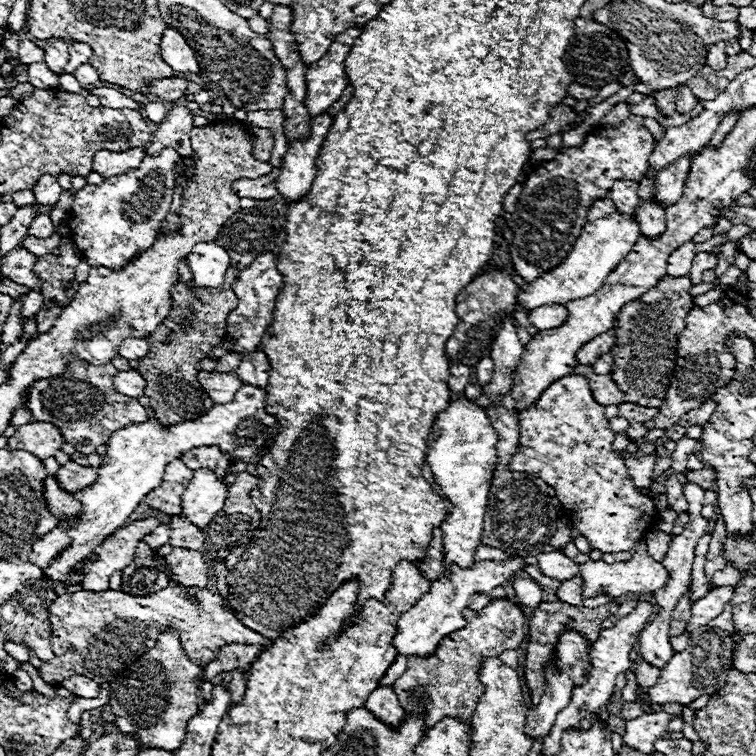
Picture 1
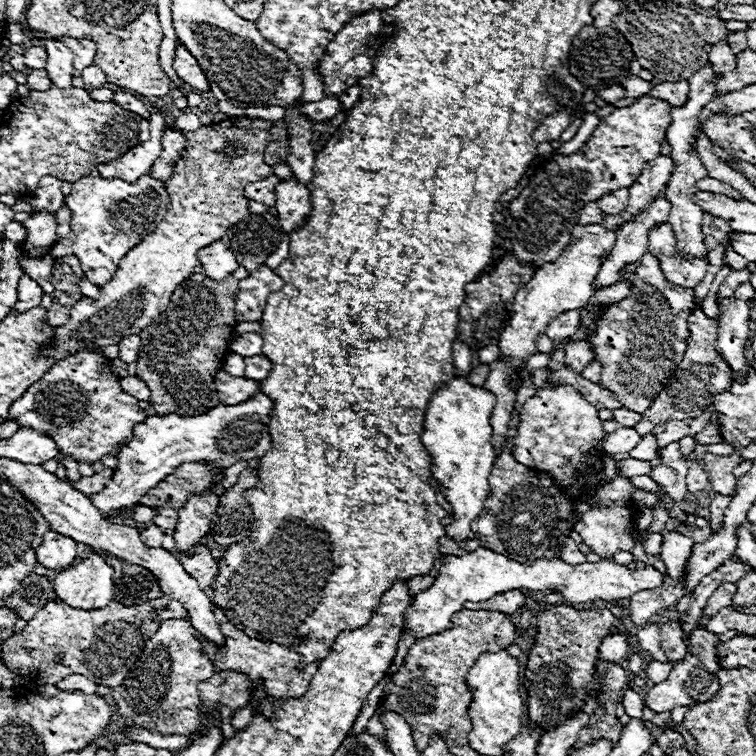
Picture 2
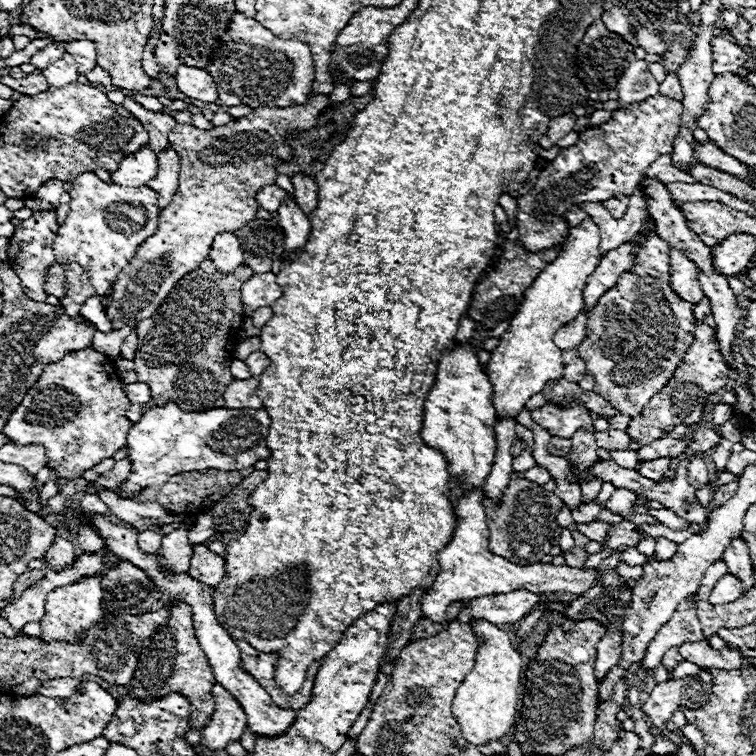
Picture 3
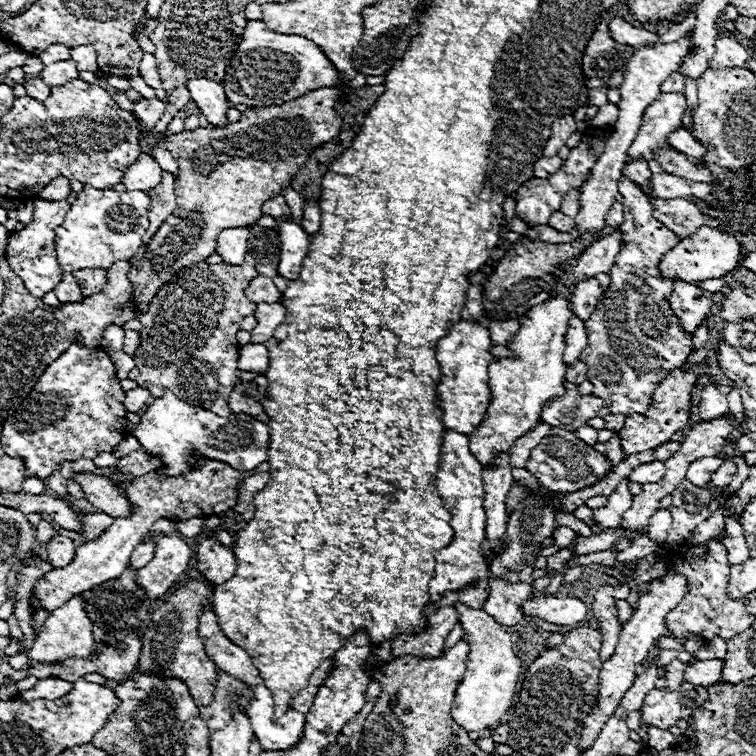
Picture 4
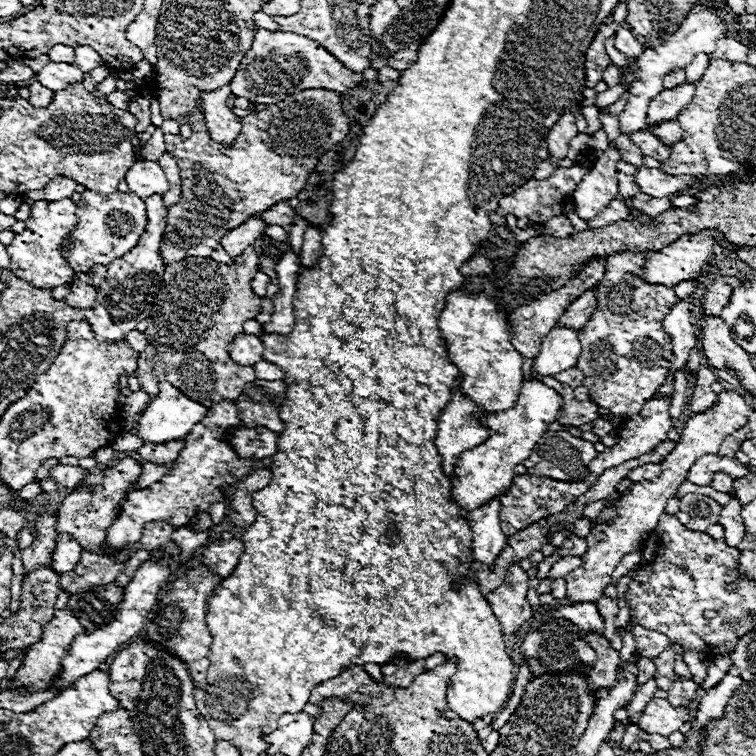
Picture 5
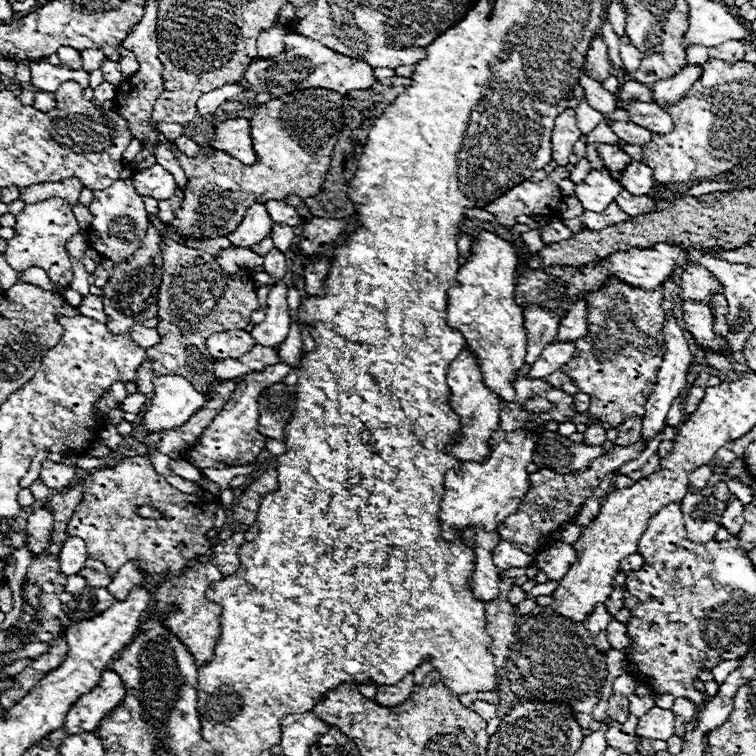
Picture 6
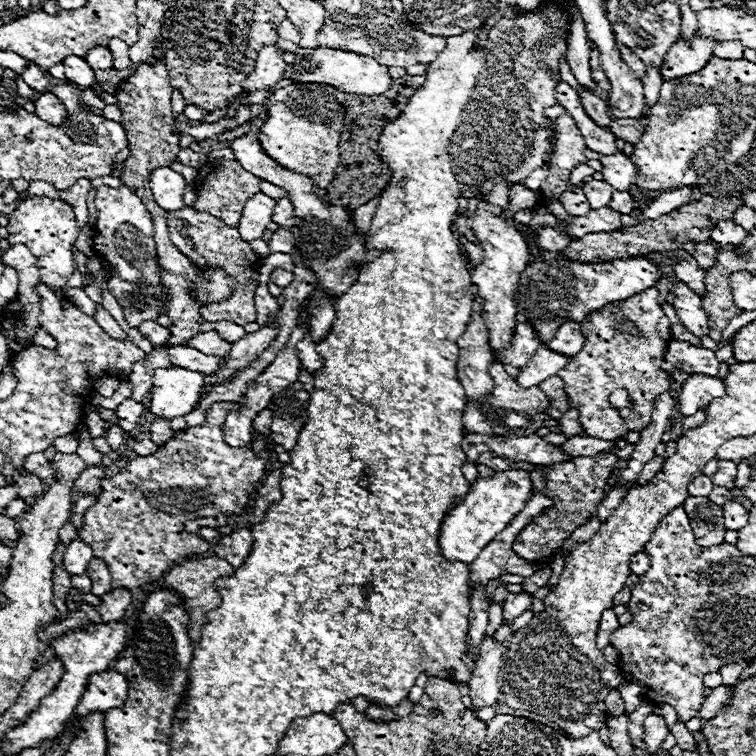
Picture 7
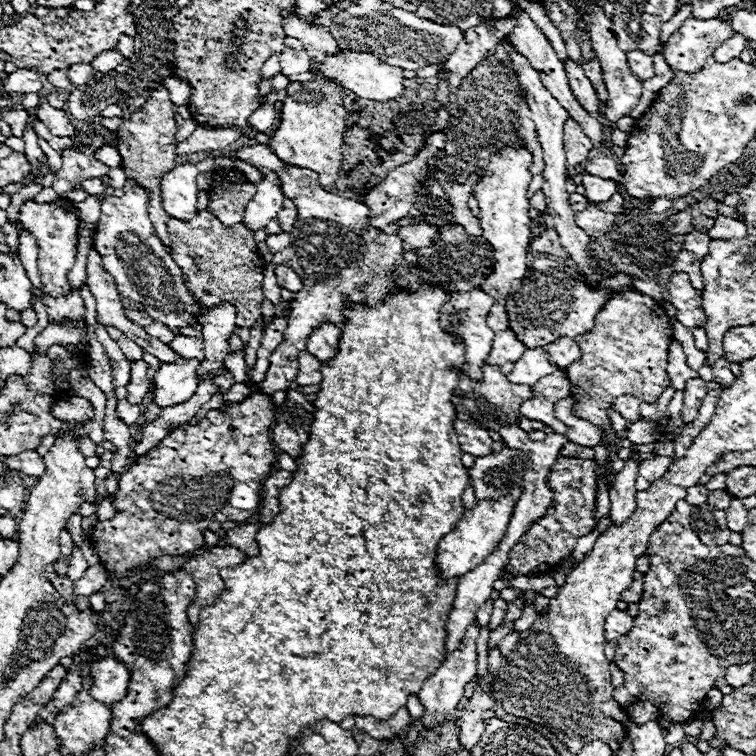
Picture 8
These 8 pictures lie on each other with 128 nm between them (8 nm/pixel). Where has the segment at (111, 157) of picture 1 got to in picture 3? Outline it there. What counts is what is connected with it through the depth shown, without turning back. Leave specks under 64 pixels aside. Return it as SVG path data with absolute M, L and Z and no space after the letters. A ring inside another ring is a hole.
M136 94L131 97L134 101L138 102L140 105L144 106L150 111L156 113L162 113L163 111L164 105L159 102L157 97L142 94ZM144 144L144 148L136 150L132 156L124 156L124 160L120 160L118 164L118 170L114 170L110 178L120 186L142 186L152 176L156 176L156 170L156 152L148 144Z

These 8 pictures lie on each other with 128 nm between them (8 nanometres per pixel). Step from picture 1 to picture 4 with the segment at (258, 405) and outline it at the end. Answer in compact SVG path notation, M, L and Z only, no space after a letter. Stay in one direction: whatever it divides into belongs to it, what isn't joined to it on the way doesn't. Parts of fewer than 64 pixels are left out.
M170 390L156 398L140 418L138 428L132 436L140 442L140 448L148 456L156 456L162 460L162 470L166 476L178 476L190 472L198 458L220 460L238 470L254 470L258 464L268 460L268 424L256 420L248 414L230 414L226 418L204 410L188 406L178 400Z

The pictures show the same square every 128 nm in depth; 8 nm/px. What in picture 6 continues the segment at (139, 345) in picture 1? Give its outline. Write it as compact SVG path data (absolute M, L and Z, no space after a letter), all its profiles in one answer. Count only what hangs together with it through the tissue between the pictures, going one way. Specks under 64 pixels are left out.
M136 324L134 328L130 328L128 332L132 336L132 340L136 340L136 344L140 344L142 348L150 348L154 344L160 342L160 334L156 332L156 328L146 328L142 324Z

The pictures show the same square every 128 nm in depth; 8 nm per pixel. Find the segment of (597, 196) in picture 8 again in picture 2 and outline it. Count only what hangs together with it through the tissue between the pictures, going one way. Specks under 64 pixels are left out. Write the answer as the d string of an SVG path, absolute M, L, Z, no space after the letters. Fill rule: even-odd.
M628 76L628 78L622 82L622 88L626 90L628 96L632 96L632 98L640 98L640 96L648 94L652 86L650 86L646 80L638 78L638 76ZM578 224L576 230L572 230L572 242L568 244L568 248L564 248L564 252L554 262L548 262L542 268L538 268L536 276L532 276L532 280L520 292L516 292L514 312L500 336L498 348L500 354L506 354L510 362L518 368L518 380L524 358L538 352L536 336L544 332L546 324L560 312L584 308L590 302L590 298L594 296L596 274L602 262L610 256L616 244L616 236L618 234L606 230L602 224Z

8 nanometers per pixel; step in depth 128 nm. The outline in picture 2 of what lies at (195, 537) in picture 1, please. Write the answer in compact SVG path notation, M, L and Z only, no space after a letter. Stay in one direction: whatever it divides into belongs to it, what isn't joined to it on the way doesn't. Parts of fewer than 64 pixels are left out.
M160 508L156 518L154 518L154 524L160 526L166 534L172 534L176 530L176 524L178 524L178 512L172 508Z

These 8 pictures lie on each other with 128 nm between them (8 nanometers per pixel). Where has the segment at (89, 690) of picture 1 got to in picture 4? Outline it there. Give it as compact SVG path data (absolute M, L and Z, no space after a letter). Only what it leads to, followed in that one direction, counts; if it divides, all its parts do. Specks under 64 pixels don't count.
M46 678L46 680L38 680L32 690L20 692L18 698L20 698L20 700L30 700L30 698L56 700L56 698L68 694L72 688L74 688L72 682L66 682L66 680L60 680L60 678Z

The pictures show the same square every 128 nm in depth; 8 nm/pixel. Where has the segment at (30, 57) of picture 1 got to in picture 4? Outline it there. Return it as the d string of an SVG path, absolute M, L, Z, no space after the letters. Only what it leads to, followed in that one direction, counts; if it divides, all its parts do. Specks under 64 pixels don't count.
M52 44L48 50L44 50L42 54L38 54L38 58L40 58L40 62L42 62L44 66L48 66L48 64L52 64L52 62L56 62L56 60L66 60L66 58L70 58L70 48L66 48L64 44Z

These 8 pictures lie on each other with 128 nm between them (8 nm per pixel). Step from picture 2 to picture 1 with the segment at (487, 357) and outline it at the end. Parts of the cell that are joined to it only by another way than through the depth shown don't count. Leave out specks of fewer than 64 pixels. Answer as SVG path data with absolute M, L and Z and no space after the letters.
M482 358L476 364L476 378L480 384L488 384L492 380L492 372L494 372L494 364L490 358Z

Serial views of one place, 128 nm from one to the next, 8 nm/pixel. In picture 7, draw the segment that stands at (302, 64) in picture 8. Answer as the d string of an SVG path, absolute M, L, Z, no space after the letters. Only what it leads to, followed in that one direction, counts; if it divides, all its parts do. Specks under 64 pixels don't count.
M278 38L278 42L272 46L260 48L258 58L256 58L256 68L252 70L252 74L242 84L244 92L254 94L258 90L270 90L280 80L280 76L284 72L286 62L280 58L280 50L296 52L296 48L298 48L296 44L292 44L284 38Z

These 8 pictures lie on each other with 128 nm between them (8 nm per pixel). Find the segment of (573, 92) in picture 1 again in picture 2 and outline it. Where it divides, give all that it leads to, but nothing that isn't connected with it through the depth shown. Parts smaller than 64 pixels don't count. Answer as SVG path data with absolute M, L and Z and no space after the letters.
M609 86L608 88L604 88L604 90L600 90L600 92L596 92L596 96L600 96L604 102L612 104L616 102L616 100L624 98L626 92L624 92L624 88L620 88L620 86Z

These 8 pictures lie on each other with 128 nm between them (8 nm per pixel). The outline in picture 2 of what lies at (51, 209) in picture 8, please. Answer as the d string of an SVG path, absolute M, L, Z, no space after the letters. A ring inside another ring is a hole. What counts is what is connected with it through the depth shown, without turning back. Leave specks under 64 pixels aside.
M36 212L30 220L24 222L28 236L22 244L22 250L30 256L46 256L56 242L56 216L48 216L48 212ZM22 274L20 276L20 284L18 284L18 302L14 304L14 312L26 312L28 308L34 308L34 306L38 306L40 302L42 302L42 290L40 290L40 286L32 280L32 278L28 278L26 274Z

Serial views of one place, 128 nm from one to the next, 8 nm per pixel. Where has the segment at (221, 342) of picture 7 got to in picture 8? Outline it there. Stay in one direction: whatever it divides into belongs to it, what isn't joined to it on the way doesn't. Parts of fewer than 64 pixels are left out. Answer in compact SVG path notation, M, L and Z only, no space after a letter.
M176 336L170 346L180 352L184 358L196 358L204 360L204 338L194 338L194 336Z

